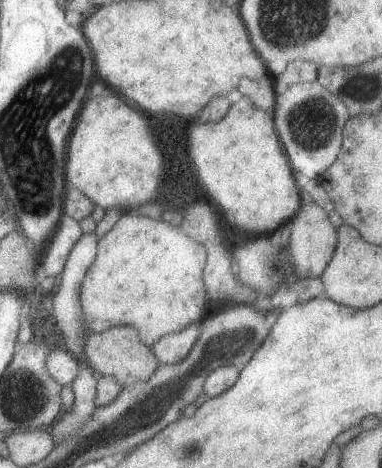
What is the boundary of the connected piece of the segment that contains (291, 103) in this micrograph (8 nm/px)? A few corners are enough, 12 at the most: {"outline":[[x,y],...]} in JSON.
{"outline":[[313,83],[279,93],[273,119],[292,171],[319,179],[350,113]]}

